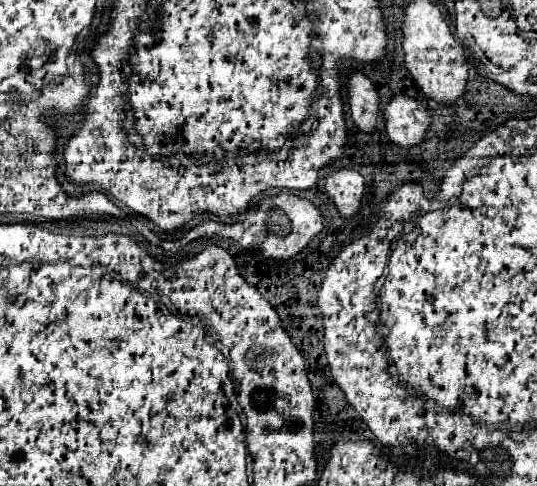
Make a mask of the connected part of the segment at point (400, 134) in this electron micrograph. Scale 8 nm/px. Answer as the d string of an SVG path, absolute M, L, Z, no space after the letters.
M395 96L385 106L385 128L401 148L413 148L425 140L431 126L431 112L417 100L407 96Z

